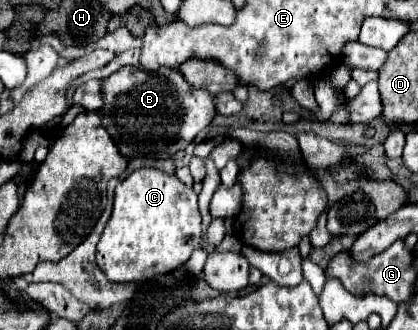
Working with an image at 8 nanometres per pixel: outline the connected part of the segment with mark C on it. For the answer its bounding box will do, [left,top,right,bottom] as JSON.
[96,168,202,282]

